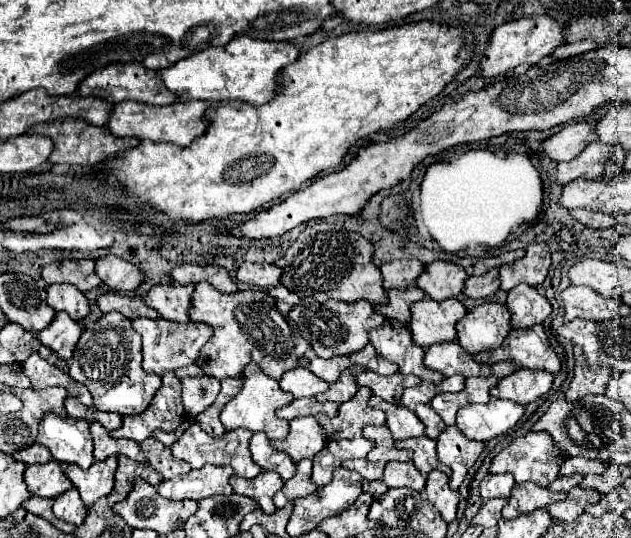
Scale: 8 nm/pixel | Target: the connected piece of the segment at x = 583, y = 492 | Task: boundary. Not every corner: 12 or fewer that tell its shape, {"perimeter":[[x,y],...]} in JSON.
{"perimeter":[[573,488],[565,500],[549,506],[559,522],[573,522],[601,494]]}

